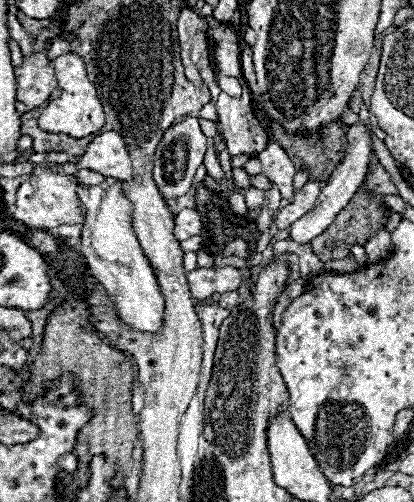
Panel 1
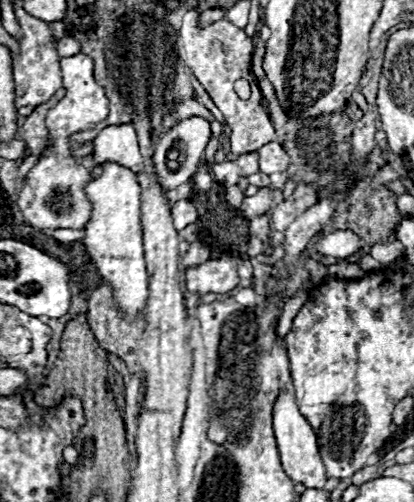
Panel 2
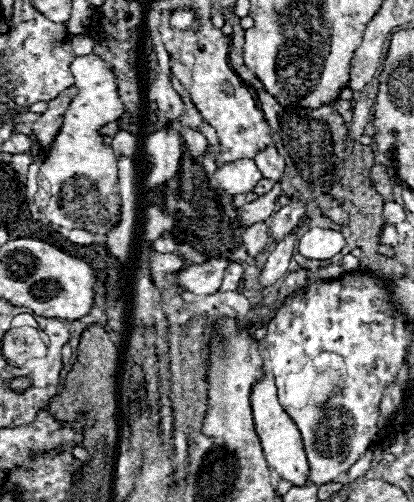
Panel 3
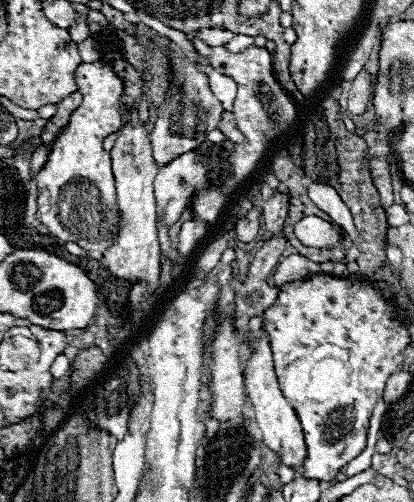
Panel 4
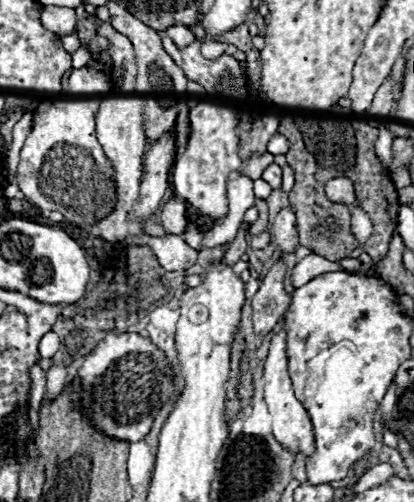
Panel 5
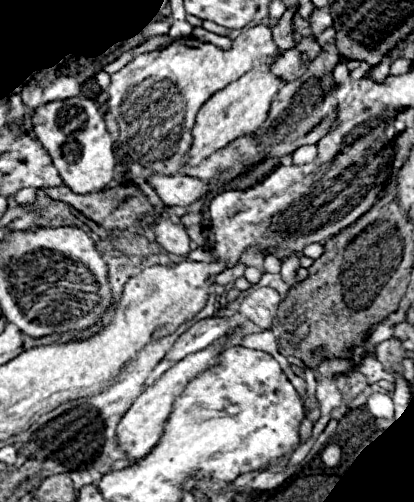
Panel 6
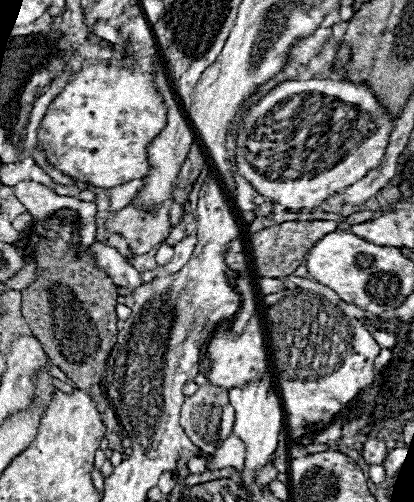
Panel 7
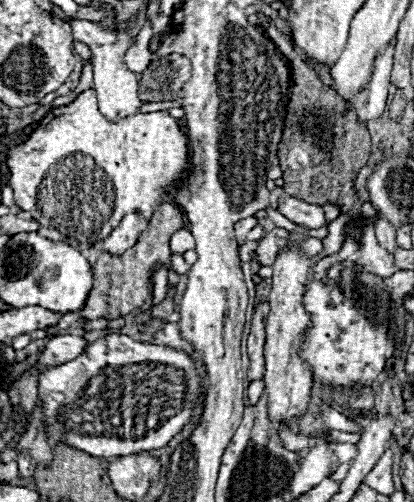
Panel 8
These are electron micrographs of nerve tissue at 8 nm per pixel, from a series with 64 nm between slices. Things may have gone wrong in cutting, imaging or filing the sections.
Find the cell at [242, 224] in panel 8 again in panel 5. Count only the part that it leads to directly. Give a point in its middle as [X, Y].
[235, 252]

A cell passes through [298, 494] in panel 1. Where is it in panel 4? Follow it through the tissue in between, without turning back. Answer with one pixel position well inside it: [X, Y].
[282, 431]

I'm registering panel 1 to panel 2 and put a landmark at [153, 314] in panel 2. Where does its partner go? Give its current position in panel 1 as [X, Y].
[169, 316]

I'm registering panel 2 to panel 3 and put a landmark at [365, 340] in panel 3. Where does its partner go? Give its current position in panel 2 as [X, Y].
[384, 345]

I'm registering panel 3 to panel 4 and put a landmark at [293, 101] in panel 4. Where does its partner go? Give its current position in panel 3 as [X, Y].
[252, 84]

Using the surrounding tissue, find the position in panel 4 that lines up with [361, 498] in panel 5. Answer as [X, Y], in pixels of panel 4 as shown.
[350, 498]

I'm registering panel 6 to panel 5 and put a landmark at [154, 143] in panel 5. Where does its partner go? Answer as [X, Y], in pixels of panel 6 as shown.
[227, 162]

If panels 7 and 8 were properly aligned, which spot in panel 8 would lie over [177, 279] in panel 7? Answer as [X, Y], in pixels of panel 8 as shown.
[234, 214]

